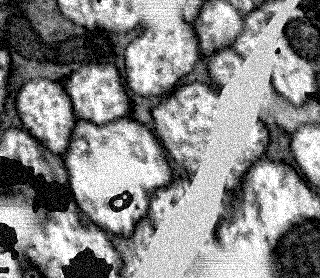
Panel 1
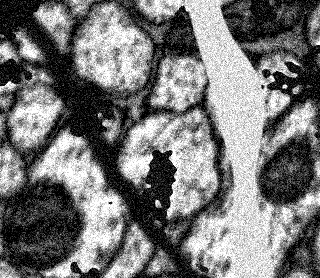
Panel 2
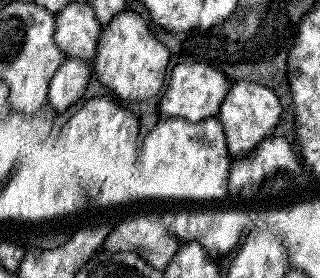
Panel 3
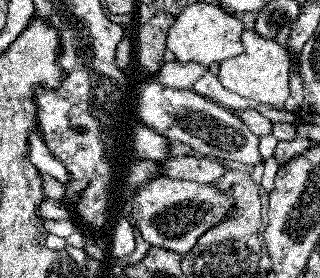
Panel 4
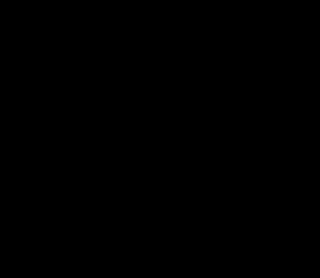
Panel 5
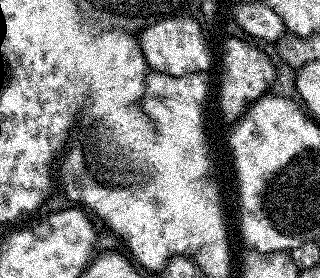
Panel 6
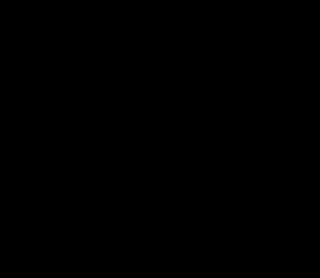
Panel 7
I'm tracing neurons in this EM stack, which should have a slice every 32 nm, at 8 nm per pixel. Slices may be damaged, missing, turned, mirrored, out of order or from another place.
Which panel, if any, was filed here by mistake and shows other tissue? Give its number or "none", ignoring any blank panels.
4

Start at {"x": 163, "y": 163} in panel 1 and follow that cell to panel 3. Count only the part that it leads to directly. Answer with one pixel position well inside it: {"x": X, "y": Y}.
{"x": 184, "y": 175}

